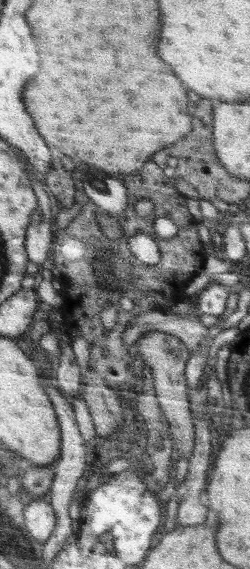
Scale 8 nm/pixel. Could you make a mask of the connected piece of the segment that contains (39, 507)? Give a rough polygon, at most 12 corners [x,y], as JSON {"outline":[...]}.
{"outline":[[31,499],[23,509],[26,529],[45,542],[57,527],[51,503]]}

